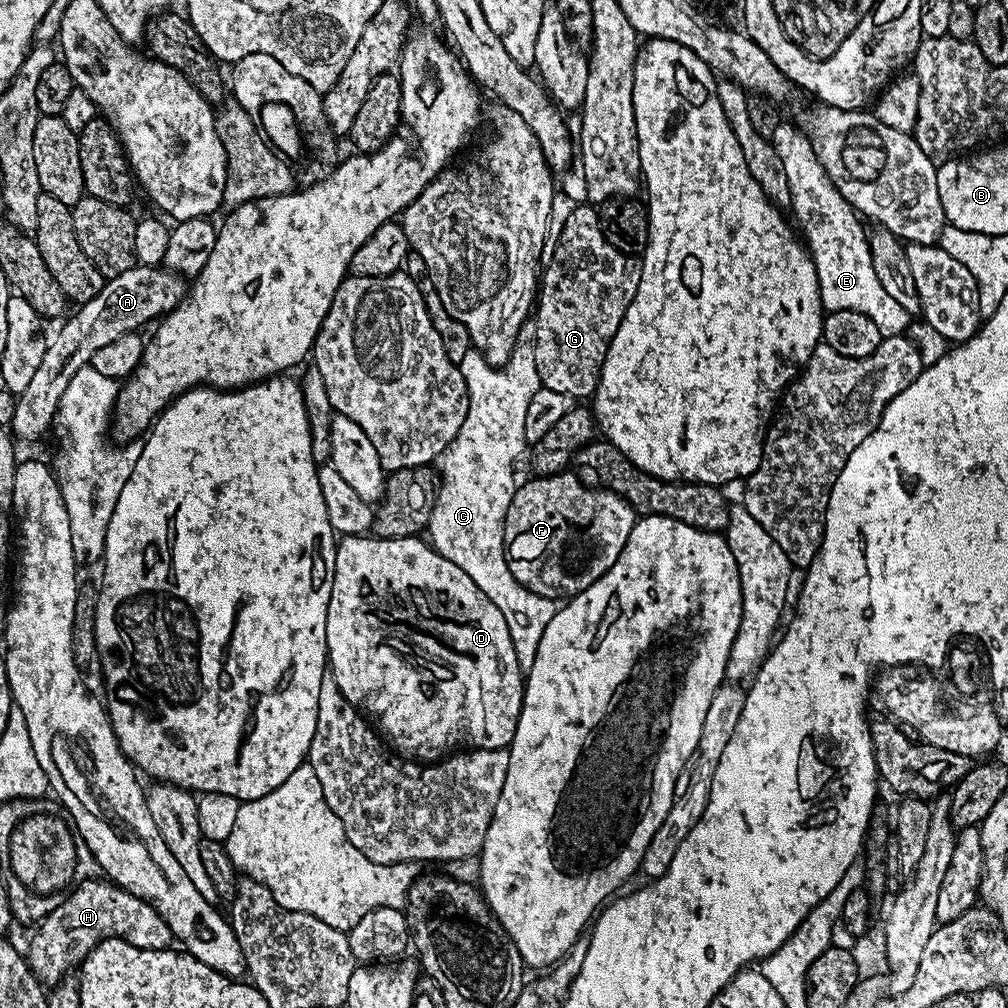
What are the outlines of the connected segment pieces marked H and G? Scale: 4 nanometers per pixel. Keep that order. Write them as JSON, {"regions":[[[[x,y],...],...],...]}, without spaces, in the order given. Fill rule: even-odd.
{"regions":[[[[97,878],[81,880],[65,895],[64,901],[55,910],[39,921],[36,933],[32,936],[32,941],[26,947],[28,965],[33,974],[45,985],[53,986],[64,976],[69,975],[77,966],[84,963],[85,958],[93,952],[96,947],[109,940],[112,936],[119,936],[121,940],[130,942],[139,948],[149,948],[150,950],[165,951],[169,947],[168,943],[173,943],[174,937],[170,926],[160,917],[160,911],[147,904],[142,898],[130,894],[124,888],[119,888],[107,878]]],[[[577,203],[572,210],[538,280],[532,357],[543,387],[573,398],[588,398],[600,381],[608,343],[618,334],[618,326],[622,326],[622,318],[634,302],[640,269],[629,253],[620,252],[604,237],[600,213],[591,203]]]]}

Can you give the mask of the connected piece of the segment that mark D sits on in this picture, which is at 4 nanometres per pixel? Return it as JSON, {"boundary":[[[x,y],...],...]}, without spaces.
{"boundary":[[[365,534],[345,536],[337,543],[334,586],[330,590],[330,602],[326,610],[326,659],[334,682],[346,702],[363,709],[369,717],[376,716],[375,723],[386,737],[387,743],[409,761],[440,762],[461,750],[498,750],[511,745],[524,705],[526,676],[518,666],[518,654],[514,654],[514,642],[510,638],[506,618],[502,618],[502,610],[498,610],[498,606],[494,606],[494,602],[490,602],[490,598],[486,598],[486,594],[482,594],[478,586],[474,586],[474,578],[470,578],[466,570],[458,570],[458,566],[454,566],[450,558],[442,558],[442,554],[438,554],[427,539],[407,536],[381,540],[375,535]]]}

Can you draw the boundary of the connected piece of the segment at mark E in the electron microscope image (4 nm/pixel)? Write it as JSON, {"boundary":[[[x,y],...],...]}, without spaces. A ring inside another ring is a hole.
{"boundary":[[[783,122],[778,126],[778,130],[775,130],[771,141],[774,150],[778,150],[778,158],[782,158],[782,166],[786,169],[786,182],[790,182],[791,215],[794,220],[794,215],[796,215],[795,223],[802,233],[802,240],[807,247],[808,255],[814,262],[814,270],[818,270],[820,301],[825,313],[838,310],[858,310],[858,314],[866,314],[866,318],[871,318],[874,326],[878,326],[881,337],[905,335],[909,331],[907,328],[910,313],[902,310],[902,306],[894,302],[890,294],[886,294],[886,286],[882,286],[878,274],[874,274],[874,262],[868,245],[868,232],[866,227],[864,228],[865,221],[861,219],[856,209],[850,206],[850,202],[846,202],[846,198],[834,186],[834,182],[830,182],[822,162],[818,162],[818,154],[814,154],[814,146],[808,133],[803,127],[796,125],[795,128],[789,122]]]}

